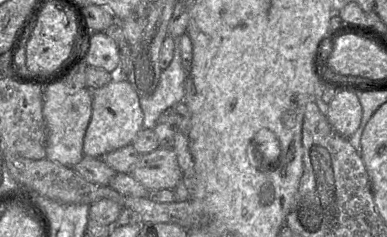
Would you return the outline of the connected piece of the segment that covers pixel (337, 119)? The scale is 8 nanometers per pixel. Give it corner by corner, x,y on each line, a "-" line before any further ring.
342,88
330,101
327,119
331,126
342,136
350,138
359,128
363,108
356,91

